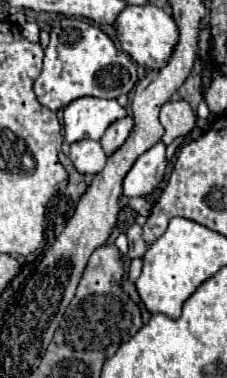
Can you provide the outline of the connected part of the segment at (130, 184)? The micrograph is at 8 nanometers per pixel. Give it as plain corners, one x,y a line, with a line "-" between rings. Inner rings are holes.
157,142
153,148
141,154
127,172
123,180
123,194
129,198
151,194
153,188
161,182
165,168
167,168
165,144

